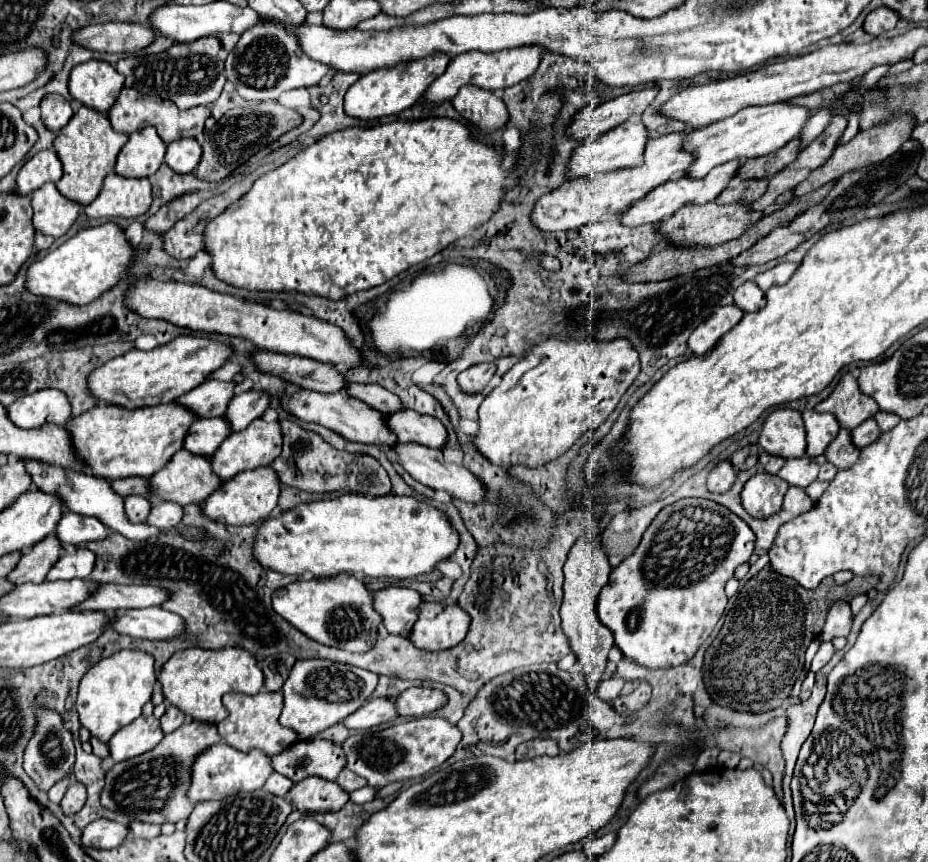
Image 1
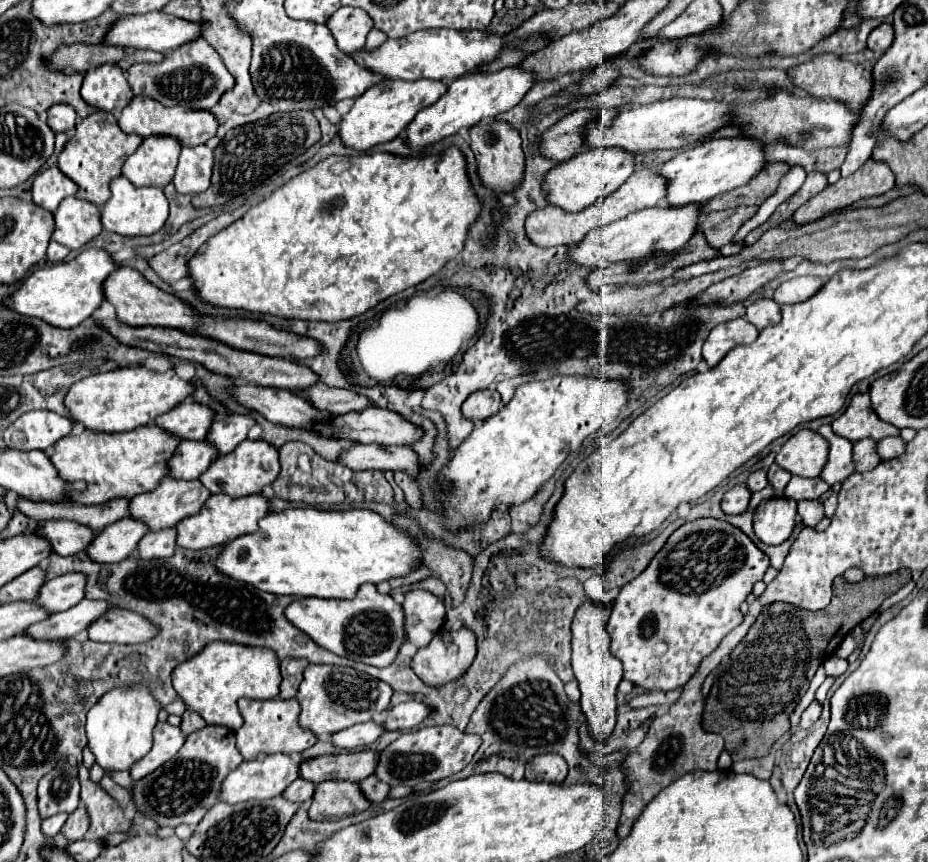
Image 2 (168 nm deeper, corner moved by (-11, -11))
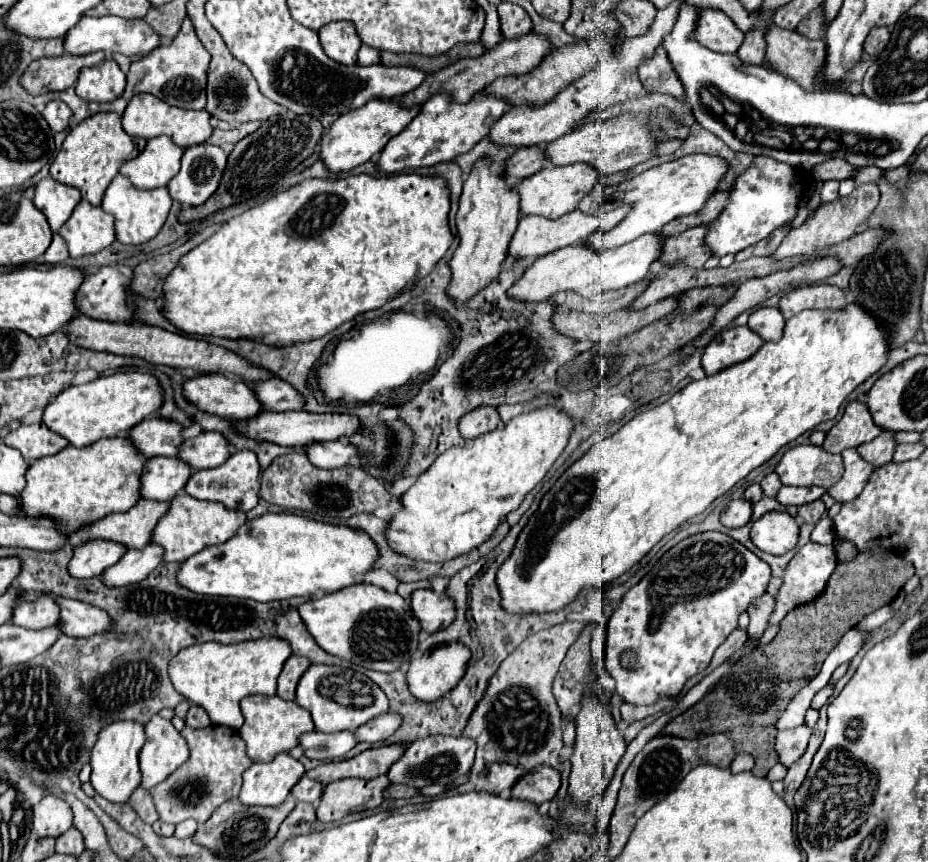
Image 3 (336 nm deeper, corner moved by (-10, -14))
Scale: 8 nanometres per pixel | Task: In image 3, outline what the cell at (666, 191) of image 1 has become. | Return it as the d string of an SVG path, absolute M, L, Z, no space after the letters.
M643 234L631 240L629 244L609 248L603 252L595 252L587 244L575 244L575 246L555 250L543 258L537 258L527 268L523 278L509 288L509 296L513 296L515 300L539 302L539 300L547 300L549 296L561 290L575 290L583 298L587 298L591 292L597 292L597 290L625 288L629 284L643 280L651 272L651 268L653 270L657 268L655 256L659 256L659 244L663 240L665 238L659 234Z

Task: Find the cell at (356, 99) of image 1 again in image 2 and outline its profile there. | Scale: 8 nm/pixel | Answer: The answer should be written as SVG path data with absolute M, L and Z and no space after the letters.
M388 79L380 85L374 85L364 95L360 95L352 109L340 119L338 123L338 135L342 139L344 147L350 147L354 151L368 151L370 147L376 147L380 143L388 143L402 135L402 131L408 127L408 123L414 119L414 115L436 103L444 95L446 83L444 81L400 81L400 79Z

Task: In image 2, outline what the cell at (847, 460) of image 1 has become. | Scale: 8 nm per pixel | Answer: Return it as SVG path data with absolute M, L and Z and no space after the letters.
M860 439L854 443L854 463L856 463L856 471L864 473L874 469L880 463L880 455L876 451L876 441L872 439Z

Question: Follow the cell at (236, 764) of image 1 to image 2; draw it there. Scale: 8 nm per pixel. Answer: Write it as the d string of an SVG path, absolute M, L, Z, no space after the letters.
M274 753L274 755L266 755L264 759L244 761L238 769L234 769L224 779L224 785L222 785L222 791L220 791L220 801L242 803L242 801L248 801L248 799L272 799L272 797L282 795L298 775L300 775L298 763L290 755Z

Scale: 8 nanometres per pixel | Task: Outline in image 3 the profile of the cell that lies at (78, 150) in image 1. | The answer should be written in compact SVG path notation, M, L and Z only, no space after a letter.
M101 112L101 114L85 118L67 134L57 158L51 164L51 176L57 182L79 188L81 198L87 200L89 204L101 206L103 194L105 194L109 182L113 180L113 176L119 172L119 166L131 158L133 148L135 148L135 152L141 152L143 146L145 146L143 138L135 138L135 144L133 144L133 138L129 134L125 134L125 130L121 128L119 114Z

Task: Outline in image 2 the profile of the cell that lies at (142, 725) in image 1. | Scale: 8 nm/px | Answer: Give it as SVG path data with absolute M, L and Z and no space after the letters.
M158 721L156 727L154 727L154 745L152 745L152 749L148 751L148 755L142 761L138 761L130 769L130 775L134 777L134 781L146 777L148 773L156 771L166 761L170 761L180 751L184 741L186 741L186 737L182 735L182 731L178 727L172 727L166 721L164 723Z

